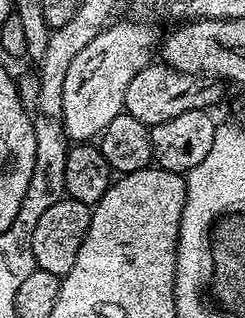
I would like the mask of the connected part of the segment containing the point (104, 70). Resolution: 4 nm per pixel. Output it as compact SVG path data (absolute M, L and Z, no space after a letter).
M113 21L104 27L104 31L70 63L66 71L66 85L62 87L62 120L65 135L73 143L84 144L89 140L99 139L106 124L114 120L114 116L125 113L124 101L126 88L130 88L130 80L142 72L154 58L158 50L158 34L147 21L132 22Z

